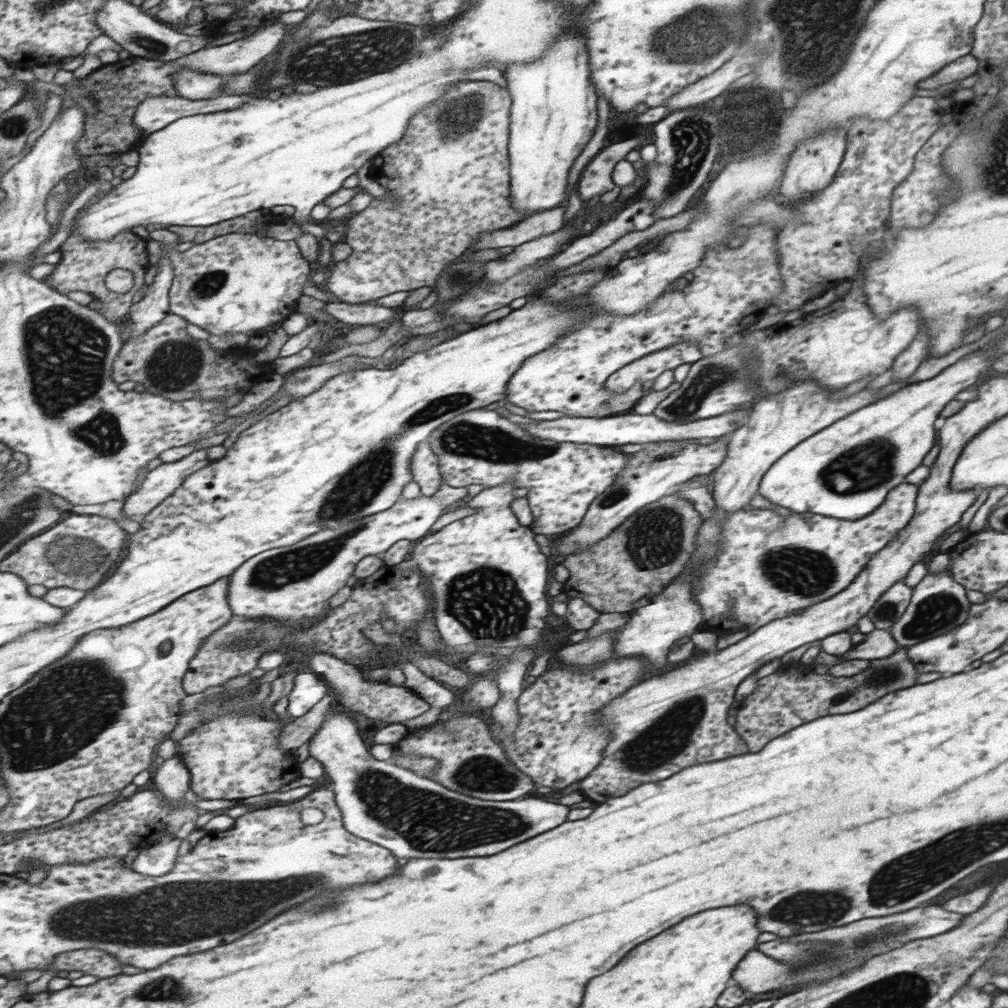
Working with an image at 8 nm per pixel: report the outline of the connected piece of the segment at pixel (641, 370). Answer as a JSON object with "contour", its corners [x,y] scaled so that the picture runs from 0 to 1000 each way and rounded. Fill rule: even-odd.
{"contour":[[[674,339],[616,363],[616,366],[605,371],[599,383],[607,391],[619,391],[632,379],[648,379],[656,369],[668,367],[674,361],[686,361],[694,355],[695,347],[691,339]]]}

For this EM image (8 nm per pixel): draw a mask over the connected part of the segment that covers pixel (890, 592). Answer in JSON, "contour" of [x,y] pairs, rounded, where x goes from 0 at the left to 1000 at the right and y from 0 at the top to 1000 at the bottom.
{"contour":[[[896,575],[888,577],[874,589],[868,600],[861,605],[860,613],[864,615],[868,624],[882,624],[890,616],[902,599],[905,583],[898,581]]]}

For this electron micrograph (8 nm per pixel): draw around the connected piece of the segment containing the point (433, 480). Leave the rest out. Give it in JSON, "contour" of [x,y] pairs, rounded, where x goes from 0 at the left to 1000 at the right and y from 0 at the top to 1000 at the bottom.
{"contour":[[[426,437],[418,438],[410,448],[409,458],[409,476],[417,484],[417,491],[427,493],[434,488],[438,471],[436,471],[433,455],[426,444]]]}

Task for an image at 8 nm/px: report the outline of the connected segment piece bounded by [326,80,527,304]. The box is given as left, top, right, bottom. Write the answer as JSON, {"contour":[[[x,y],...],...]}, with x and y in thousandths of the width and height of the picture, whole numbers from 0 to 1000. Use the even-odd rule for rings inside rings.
{"contour":[[[481,79],[453,80],[449,84],[441,86],[441,92],[428,100],[426,104],[418,106],[414,112],[410,113],[409,119],[406,119],[405,127],[402,128],[401,135],[393,143],[386,144],[386,147],[374,152],[370,156],[369,164],[365,168],[365,177],[371,179],[382,187],[382,190],[389,198],[370,197],[366,203],[359,209],[348,212],[343,217],[344,229],[342,230],[342,240],[347,244],[348,251],[341,259],[327,263],[327,273],[323,284],[326,290],[329,290],[337,300],[346,302],[361,301],[365,298],[372,298],[390,290],[407,289],[416,285],[428,285],[433,279],[434,274],[440,270],[442,263],[450,260],[460,251],[467,247],[467,242],[471,240],[471,234],[477,230],[487,230],[495,226],[503,226],[511,223],[523,212],[517,209],[511,209],[506,198],[505,188],[505,160],[504,160],[504,131],[505,131],[505,108],[507,105],[507,95],[504,89],[495,86],[489,81]]]}

